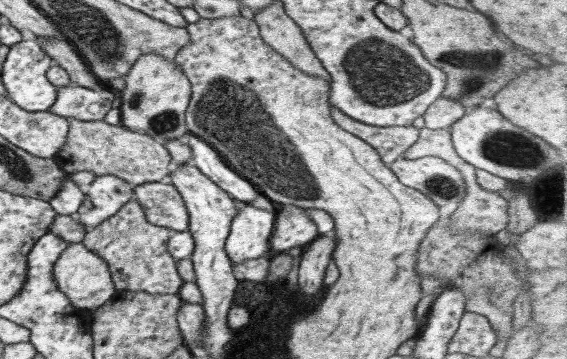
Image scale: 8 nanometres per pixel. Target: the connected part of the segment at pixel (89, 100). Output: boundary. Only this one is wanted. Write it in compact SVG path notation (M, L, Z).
M70 84L57 88L57 98L49 109L54 115L80 121L104 120L112 109L112 101L118 96L111 88L103 91Z

